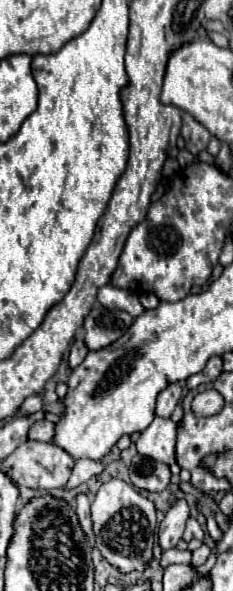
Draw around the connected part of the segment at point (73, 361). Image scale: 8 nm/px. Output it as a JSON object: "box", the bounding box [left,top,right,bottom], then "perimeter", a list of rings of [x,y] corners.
{"box":[69,335,89,369],"perimeter":[[[79,335],[79,337],[75,339],[75,343],[71,345],[71,355],[69,355],[69,367],[71,367],[71,369],[75,369],[77,365],[81,365],[87,353],[89,353],[89,349],[85,347],[85,343],[83,343],[83,339],[81,339],[81,335]]]}

